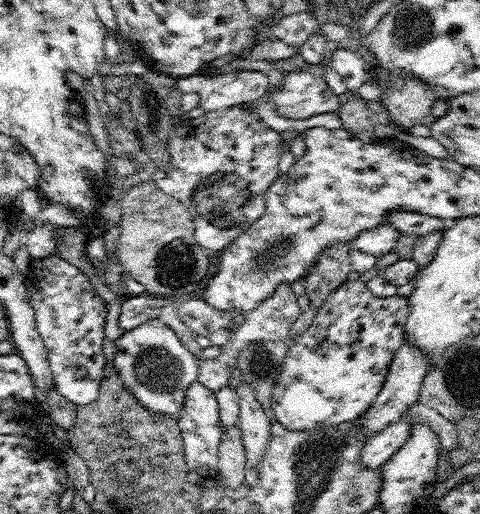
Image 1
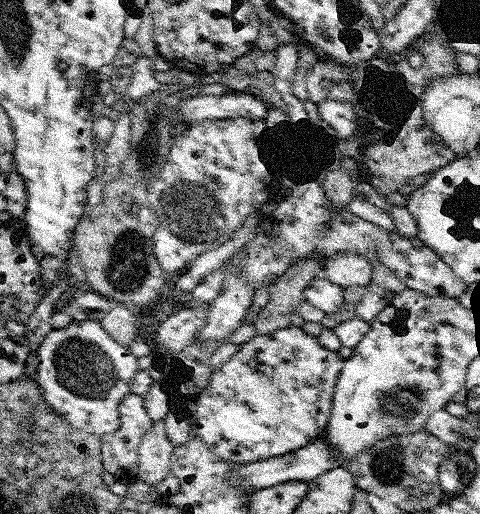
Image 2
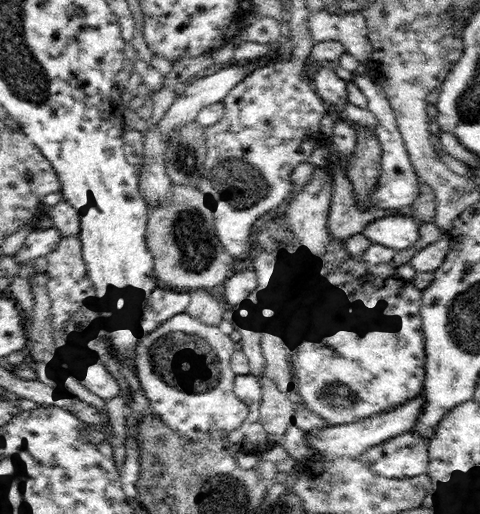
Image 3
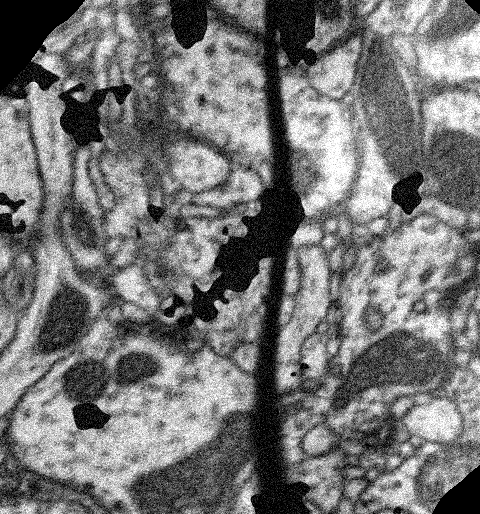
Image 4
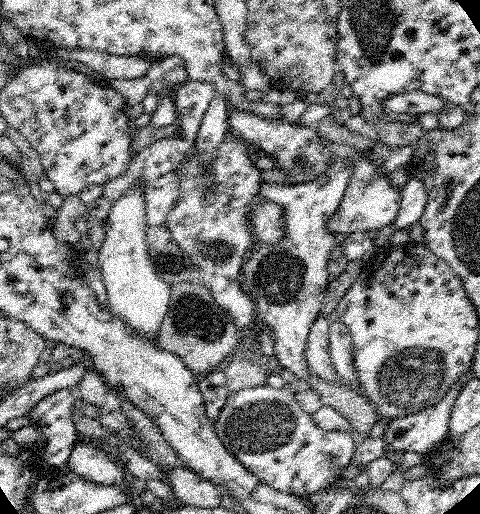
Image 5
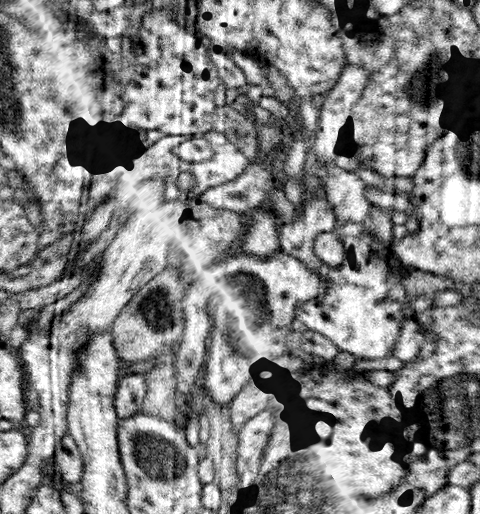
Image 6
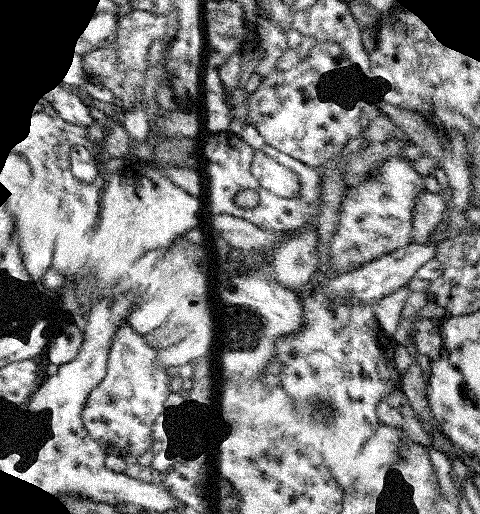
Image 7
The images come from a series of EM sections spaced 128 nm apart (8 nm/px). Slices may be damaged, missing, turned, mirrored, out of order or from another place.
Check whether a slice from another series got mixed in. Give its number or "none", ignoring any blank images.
4

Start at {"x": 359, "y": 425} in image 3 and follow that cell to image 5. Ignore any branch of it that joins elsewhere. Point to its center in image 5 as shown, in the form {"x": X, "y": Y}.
{"x": 422, "y": 432}

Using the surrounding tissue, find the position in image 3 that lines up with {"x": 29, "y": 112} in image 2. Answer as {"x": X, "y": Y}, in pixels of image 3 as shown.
{"x": 64, "y": 144}

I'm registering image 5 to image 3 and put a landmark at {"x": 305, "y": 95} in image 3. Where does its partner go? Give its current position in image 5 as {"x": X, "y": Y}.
{"x": 223, "y": 142}

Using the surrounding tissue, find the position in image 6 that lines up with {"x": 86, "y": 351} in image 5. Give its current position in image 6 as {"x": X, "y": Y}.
{"x": 53, "y": 288}

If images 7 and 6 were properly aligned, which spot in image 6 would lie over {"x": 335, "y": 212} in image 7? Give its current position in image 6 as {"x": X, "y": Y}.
{"x": 247, "y": 156}

